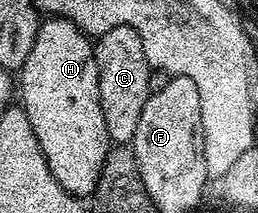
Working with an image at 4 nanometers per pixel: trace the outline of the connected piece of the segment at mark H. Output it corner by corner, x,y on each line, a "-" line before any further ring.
64,16
44,19
23,67
17,72
17,92
23,95
21,106
53,178
69,194
90,197
97,186
101,166
113,147
109,130
105,130
105,114
101,114
92,37

